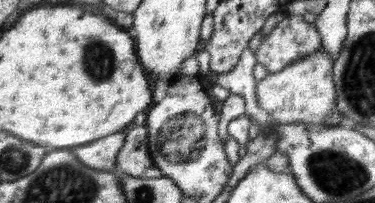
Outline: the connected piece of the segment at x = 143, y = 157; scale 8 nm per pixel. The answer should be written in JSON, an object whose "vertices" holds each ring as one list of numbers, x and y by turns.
{"vertices":[[134,125,126,131,124,144,116,157,117,171,121,174,141,177,144,171,154,166,148,152,146,125]]}

